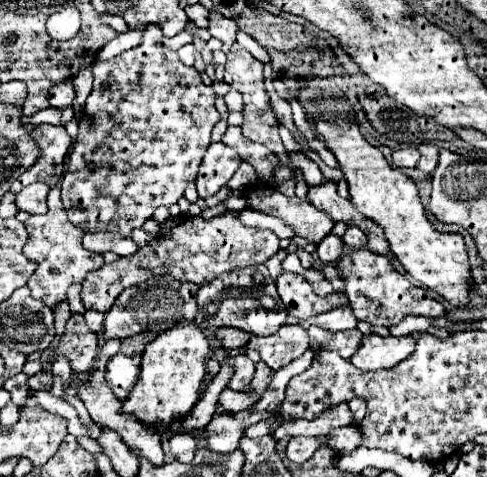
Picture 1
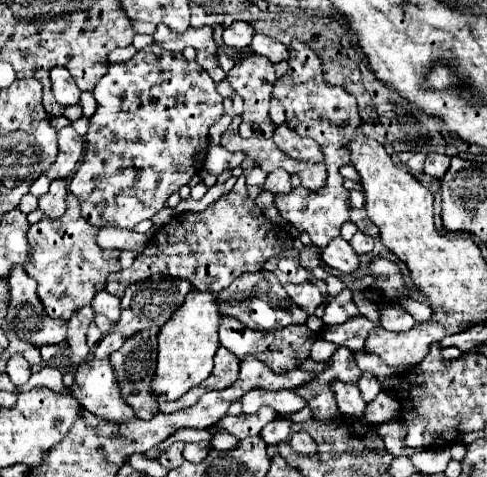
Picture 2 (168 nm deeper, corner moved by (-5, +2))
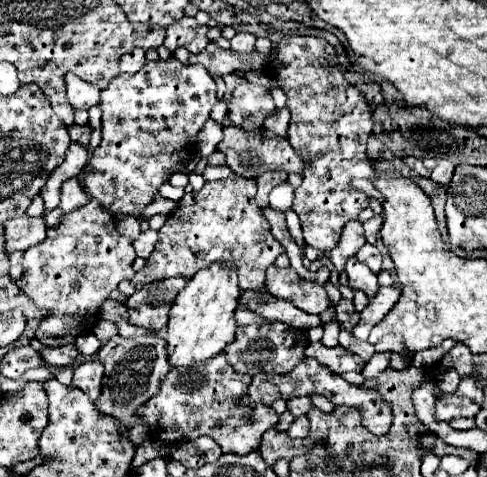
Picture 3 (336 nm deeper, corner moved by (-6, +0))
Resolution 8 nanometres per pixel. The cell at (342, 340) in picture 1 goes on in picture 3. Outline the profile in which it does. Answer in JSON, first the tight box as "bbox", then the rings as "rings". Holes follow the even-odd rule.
{"bbox":[352,285,400,341],"rings":[[[398,285],[392,287],[380,287],[378,295],[366,305],[366,309],[360,313],[360,323],[352,329],[354,337],[358,337],[360,341],[366,341],[370,335],[370,329],[380,323],[380,319],[392,309],[392,305],[398,301],[400,297],[400,289]]]}

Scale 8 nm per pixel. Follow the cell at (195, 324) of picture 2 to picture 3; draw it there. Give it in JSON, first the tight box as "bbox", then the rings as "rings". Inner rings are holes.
{"bbox":[166,263,242,367],"rings":[[[214,263],[198,271],[188,285],[176,295],[170,309],[170,321],[166,327],[166,347],[168,361],[172,367],[188,367],[192,363],[202,363],[212,359],[216,353],[232,343],[236,337],[234,311],[238,307],[242,291],[238,287],[238,273],[234,263]]]}

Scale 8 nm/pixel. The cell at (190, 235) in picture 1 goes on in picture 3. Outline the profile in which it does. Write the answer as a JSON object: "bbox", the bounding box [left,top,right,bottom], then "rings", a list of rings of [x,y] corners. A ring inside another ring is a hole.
{"bbox":[118,177,284,297],"rings":[[[230,177],[220,181],[208,181],[194,193],[194,205],[178,207],[168,215],[164,227],[158,231],[158,243],[146,261],[144,269],[130,281],[122,281],[118,291],[126,297],[140,291],[144,285],[176,275],[192,279],[200,269],[216,261],[234,261],[238,267],[240,289],[260,289],[264,287],[264,275],[268,265],[284,253],[284,247],[270,233],[270,225],[256,205],[256,181],[244,177]]]}

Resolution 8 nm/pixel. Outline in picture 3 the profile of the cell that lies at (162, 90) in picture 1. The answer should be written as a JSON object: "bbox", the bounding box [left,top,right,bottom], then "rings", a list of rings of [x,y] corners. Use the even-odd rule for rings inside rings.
{"bbox":[82,59,218,219],"rings":[[[178,59],[150,61],[134,75],[122,73],[110,81],[100,95],[102,109],[102,143],[92,151],[90,163],[84,169],[82,185],[86,193],[100,201],[100,205],[112,215],[124,213],[138,219],[140,211],[152,201],[152,195],[168,181],[166,171],[180,159],[190,159],[196,149],[196,135],[210,117],[210,109],[218,103],[216,83],[202,65],[184,67]]]}

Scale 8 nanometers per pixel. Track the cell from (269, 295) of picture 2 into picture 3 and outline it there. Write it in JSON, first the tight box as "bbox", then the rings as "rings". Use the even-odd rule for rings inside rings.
{"bbox":[240,291,322,331],"rings":[[[246,291],[240,297],[240,303],[246,305],[250,311],[266,317],[268,321],[282,321],[288,323],[300,331],[306,331],[310,327],[322,325],[322,319],[318,315],[308,315],[294,307],[292,303],[284,299],[276,299],[270,293],[260,293],[260,291]]]}

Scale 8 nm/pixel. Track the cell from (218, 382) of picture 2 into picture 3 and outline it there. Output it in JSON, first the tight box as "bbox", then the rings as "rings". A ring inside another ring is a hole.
{"bbox":[136,353,278,455],"rings":[[[224,353],[212,357],[208,363],[172,367],[160,381],[158,395],[140,405],[136,415],[148,423],[152,441],[182,443],[208,435],[222,447],[224,453],[246,455],[248,451],[260,449],[262,435],[278,423],[278,415],[270,405],[250,403],[248,407],[240,407],[240,395],[248,391],[250,381],[250,375],[240,375],[226,363]],[[248,411],[252,411],[252,423],[248,423]]]}

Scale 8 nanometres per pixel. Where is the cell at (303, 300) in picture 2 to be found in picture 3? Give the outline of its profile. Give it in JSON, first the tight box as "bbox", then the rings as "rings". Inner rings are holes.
{"bbox":[266,265,332,315],"rings":[[[276,265],[268,267],[266,287],[278,299],[288,299],[306,313],[320,315],[324,309],[332,305],[324,285],[300,279],[292,267],[286,267],[286,269],[280,269]]]}

